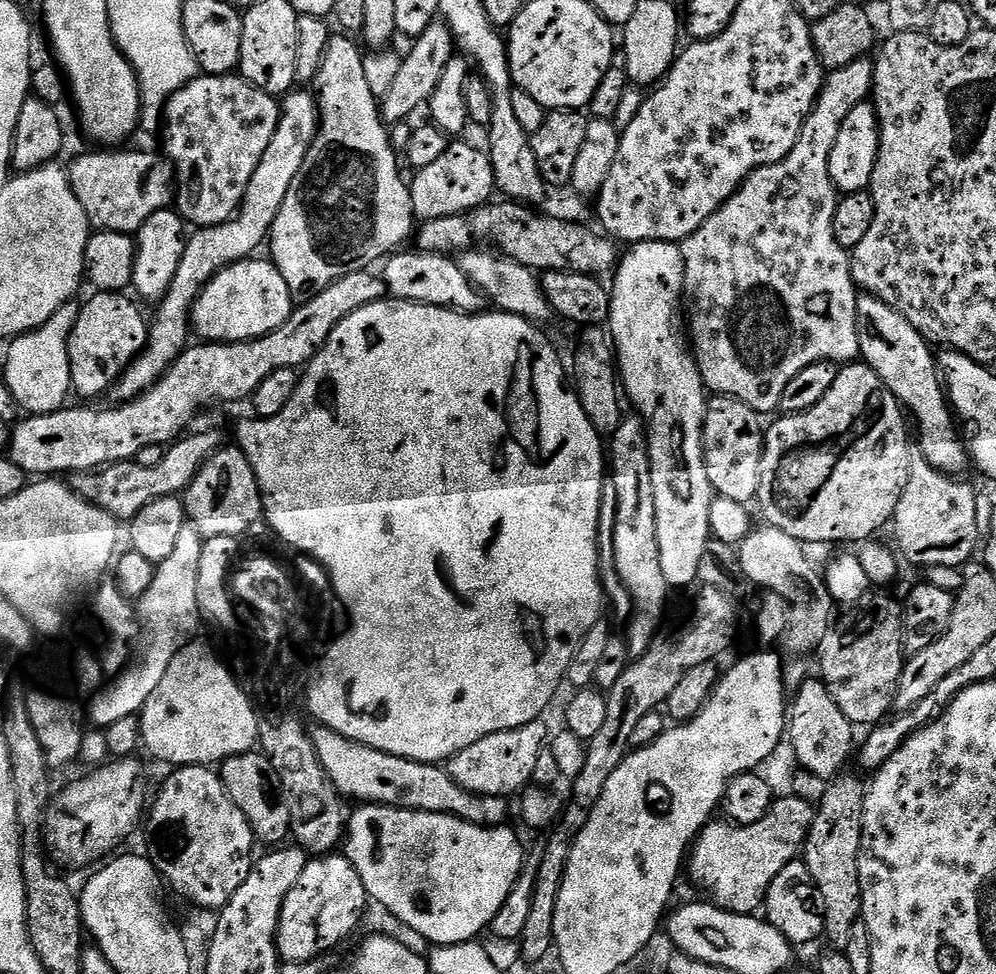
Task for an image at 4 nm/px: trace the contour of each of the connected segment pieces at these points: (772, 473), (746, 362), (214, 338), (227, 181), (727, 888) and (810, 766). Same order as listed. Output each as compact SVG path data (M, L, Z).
M852 362L847 366L841 367L834 378L834 386L826 390L826 398L818 402L805 412L799 412L793 416L781 415L780 420L776 420L766 428L764 438L764 456L760 460L760 485L756 491L756 500L760 508L764 511L764 516L769 525L784 531L802 543L804 546L809 544L852 544L857 542L867 542L877 535L876 531L884 523L891 521L896 514L896 507L902 498L909 480L912 479L914 465L912 465L912 456L908 453L908 432L904 429L904 416L902 405L896 399L896 395L888 389L882 382L880 375L874 369L868 367L863 362Z
M871 59L855 60L842 70L828 72L820 96L816 99L812 112L805 118L794 150L784 160L776 164L768 164L764 168L756 168L748 173L739 190L699 228L692 236L682 242L684 253L684 296L686 297L686 316L690 321L690 347L696 358L696 365L704 379L705 389L716 396L731 396L750 406L755 412L767 414L776 412L780 407L782 390L797 374L802 374L806 366L817 364L823 360L829 362L852 362L860 356L860 343L856 329L856 298L858 289L852 283L852 262L849 253L834 238L834 214L838 203L838 193L830 178L830 150L834 150L834 142L838 142L838 130L842 130L842 122L846 122L846 114L854 110L854 106L865 103L872 90Z
M249 258L221 271L197 296L191 325L201 341L237 344L256 340L285 325L294 311L294 294L272 261Z
M239 74L226 76L199 75L179 91L167 97L164 112L164 152L169 164L176 169L179 180L174 204L189 225L213 228L231 220L244 203L244 195L252 175L258 170L274 130L278 130L281 101L255 88Z
M791 795L777 799L770 811L756 824L734 824L709 822L696 837L690 849L690 868L692 864L692 880L701 884L709 892L711 903L725 908L728 912L751 916L761 911L767 891L778 872L792 860L801 855L804 840L812 828L812 820L816 817L816 808L802 798Z
M809 678L801 687L795 691L794 697L796 702L791 703L790 715L786 720L786 739L793 743L794 753L797 754L797 762L799 767L810 774L818 774L818 778L823 780L831 780L845 771L844 763L848 759L853 759L854 744L852 748L852 732L854 725L846 718L846 714L842 714L842 710L838 710L838 702L834 702L834 698L830 694L830 690L824 684L823 679Z

